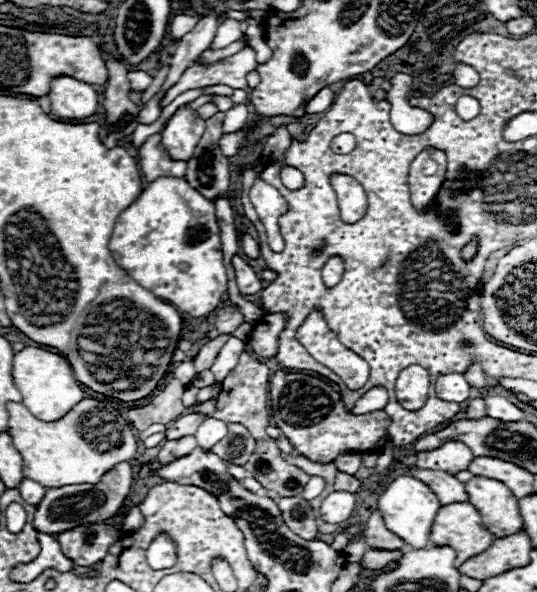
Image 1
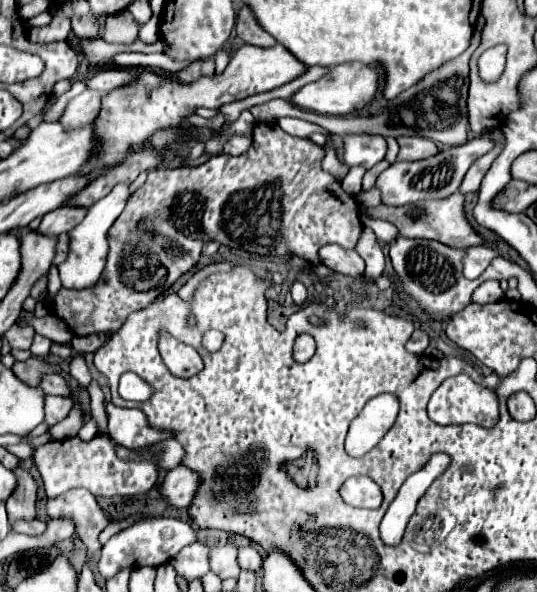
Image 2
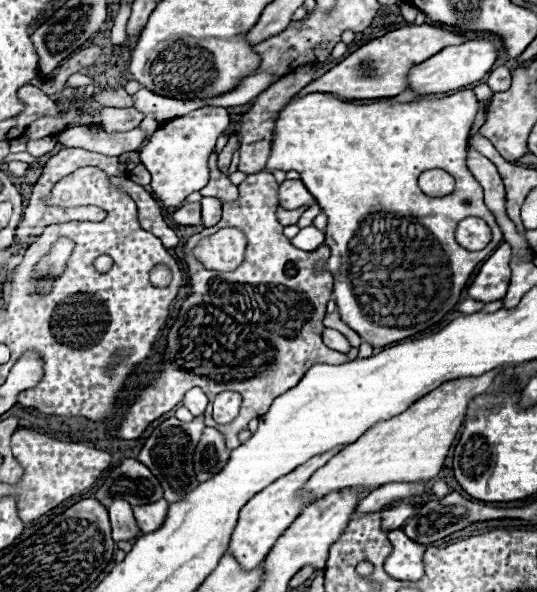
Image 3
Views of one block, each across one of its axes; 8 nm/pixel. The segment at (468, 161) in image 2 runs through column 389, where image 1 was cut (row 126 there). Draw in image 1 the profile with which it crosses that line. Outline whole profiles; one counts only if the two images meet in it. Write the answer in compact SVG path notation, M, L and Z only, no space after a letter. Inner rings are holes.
M186 106L178 108L166 130L162 132L162 144L172 160L188 162L200 136L204 134L204 120L196 114L196 110L188 110Z

